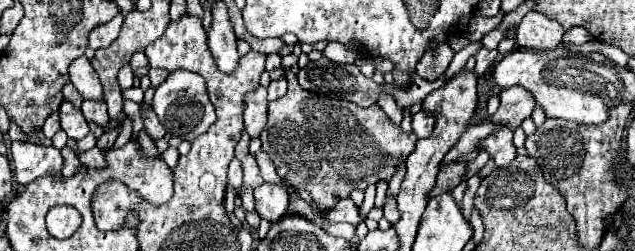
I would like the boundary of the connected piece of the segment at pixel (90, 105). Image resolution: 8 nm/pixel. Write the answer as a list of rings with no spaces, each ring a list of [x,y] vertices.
[[[84,99],[84,103],[82,103],[80,109],[82,109],[86,121],[94,121],[94,123],[98,123],[100,127],[104,127],[104,125],[110,121],[110,117],[108,117],[108,113],[106,113],[106,103],[104,103],[104,101]]]

